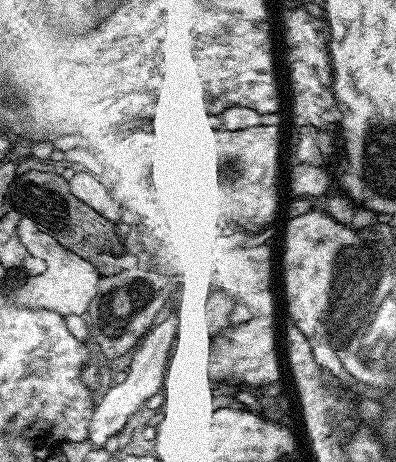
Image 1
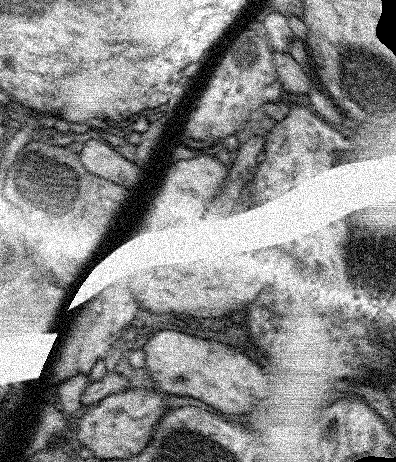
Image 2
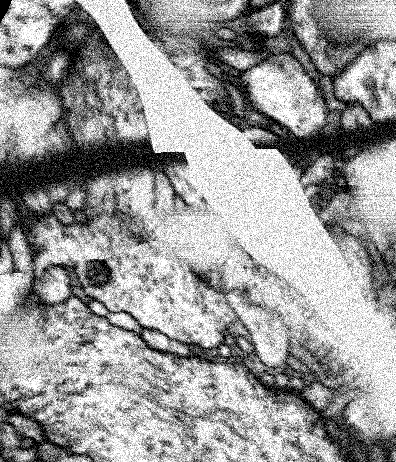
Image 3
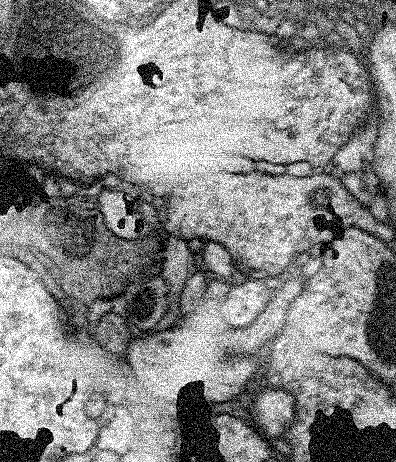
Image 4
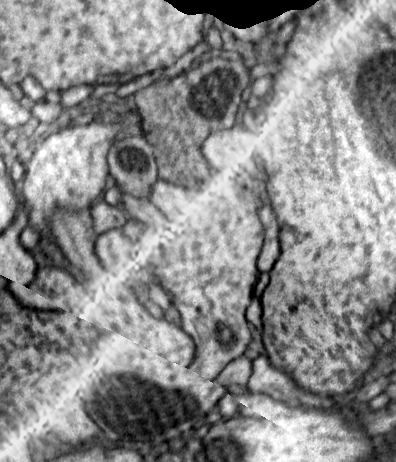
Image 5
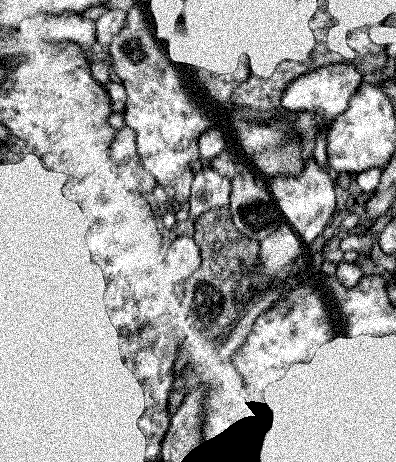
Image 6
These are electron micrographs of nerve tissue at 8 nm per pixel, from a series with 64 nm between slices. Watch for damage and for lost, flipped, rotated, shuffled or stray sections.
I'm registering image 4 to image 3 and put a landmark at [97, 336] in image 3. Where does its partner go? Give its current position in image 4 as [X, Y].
[289, 141]

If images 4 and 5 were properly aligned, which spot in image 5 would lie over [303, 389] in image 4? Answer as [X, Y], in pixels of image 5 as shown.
[63, 317]

